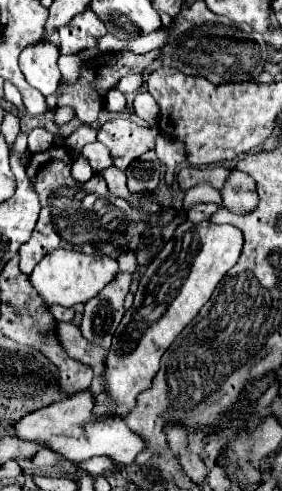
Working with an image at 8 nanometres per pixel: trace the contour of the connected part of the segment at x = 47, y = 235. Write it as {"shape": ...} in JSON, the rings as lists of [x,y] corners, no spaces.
{"shape":[[[57,145],[45,153],[35,153],[29,157],[27,175],[39,195],[41,215],[29,243],[19,249],[21,271],[25,275],[31,275],[39,259],[53,249],[69,249],[85,255],[111,255],[113,259],[125,251],[135,251],[143,239],[143,233],[149,229],[145,217],[161,211],[161,205],[153,193],[143,193],[139,207],[133,209],[127,201],[111,195],[107,183],[99,175],[87,183],[77,183],[71,177],[71,163],[73,159],[69,151]]]}

